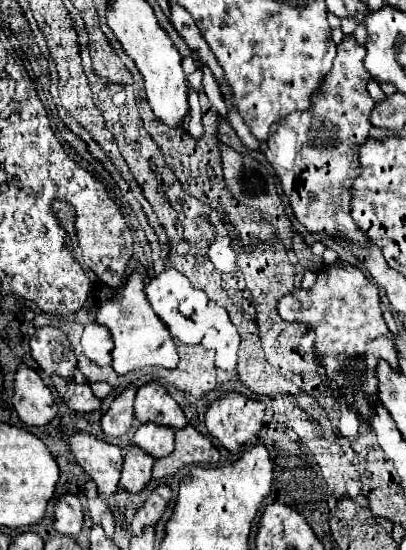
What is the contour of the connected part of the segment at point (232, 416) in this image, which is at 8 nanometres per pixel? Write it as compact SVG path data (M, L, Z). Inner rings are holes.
M228 393L206 409L206 429L230 453L240 453L244 445L258 435L264 417L264 403L240 393Z

